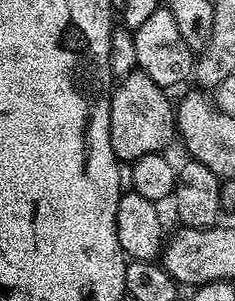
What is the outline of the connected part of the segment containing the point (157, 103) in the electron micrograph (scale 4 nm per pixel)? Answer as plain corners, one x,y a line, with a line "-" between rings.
138,69
122,76
114,84
111,93
111,124
109,137
115,158
132,164
145,154
166,152
166,147
177,139
177,111
167,100
168,92
158,87
149,77

